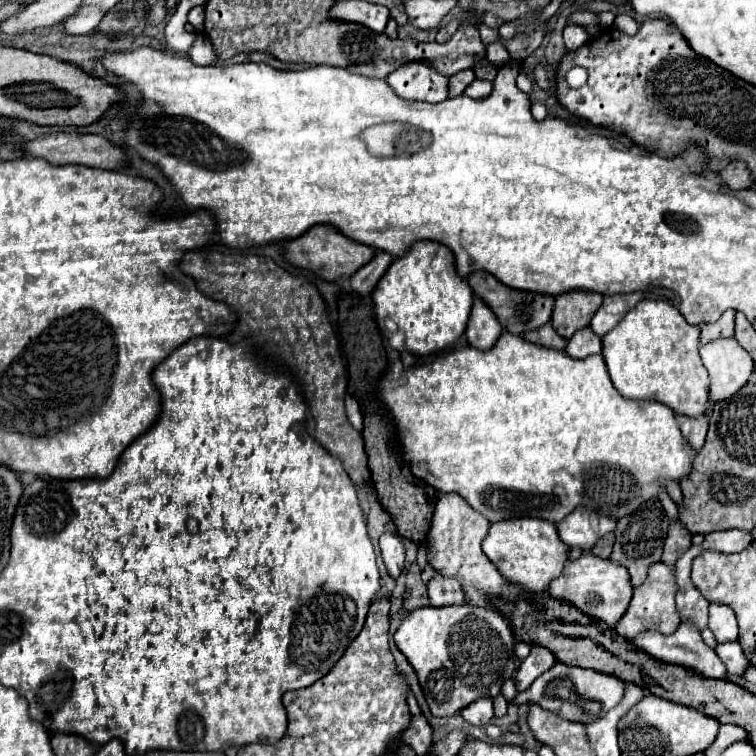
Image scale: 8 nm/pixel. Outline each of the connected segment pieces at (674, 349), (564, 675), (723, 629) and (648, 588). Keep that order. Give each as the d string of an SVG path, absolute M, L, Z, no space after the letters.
M642 299L608 335L602 337L602 355L606 359L612 383L620 395L624 395L626 399L654 399L670 407L676 415L686 417L700 417L708 409L710 379L706 367L702 365L698 349L700 327L690 325L674 305L662 299Z
M556 663L552 669L542 673L526 693L518 693L512 699L512 703L514 705L538 703L540 707L554 711L568 721L590 723L590 721L598 721L614 705L618 705L624 697L624 689L626 689L626 683L614 675L606 675L606 673L600 673L594 669L582 669L582 667L574 667L574 665Z
M710 603L710 615L708 615L708 627L714 633L718 643L736 641L738 639L738 625L736 615L728 605L722 603Z
M654 563L650 569L648 569L648 577L642 585L638 585L634 589L634 597L630 601L630 607L628 611L624 613L622 621L614 627L618 635L626 637L626 639L632 639L636 637L638 633L644 633L644 631L660 631L660 633L674 633L678 623L680 623L680 615L676 611L676 603L674 603L674 595L676 595L676 575L674 575L674 567L666 565L666 563Z

